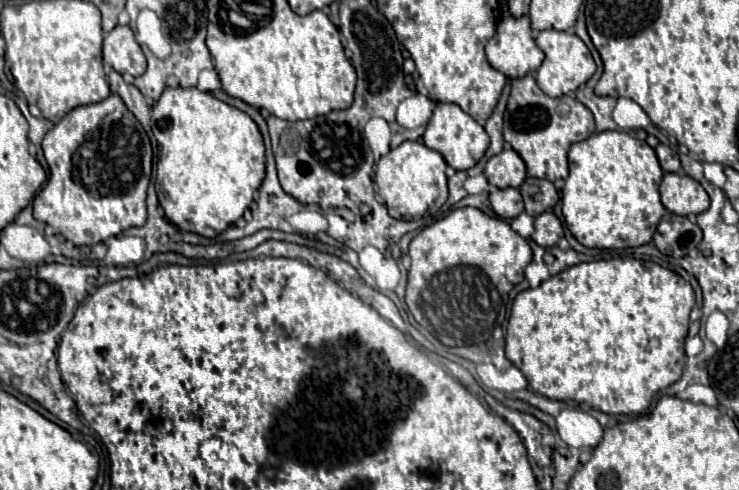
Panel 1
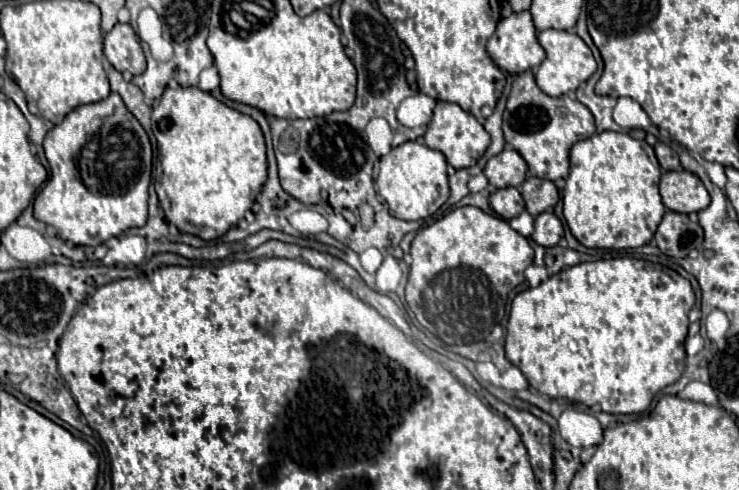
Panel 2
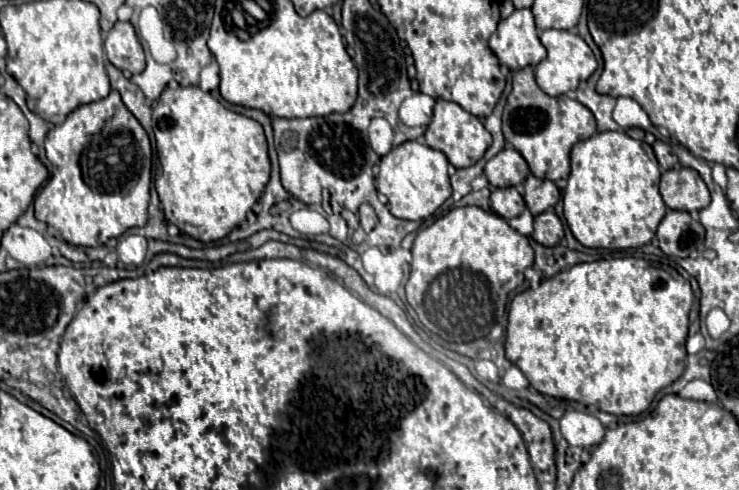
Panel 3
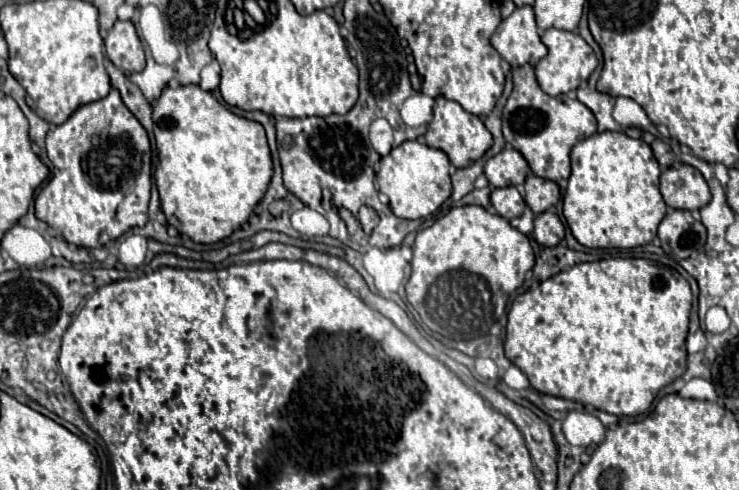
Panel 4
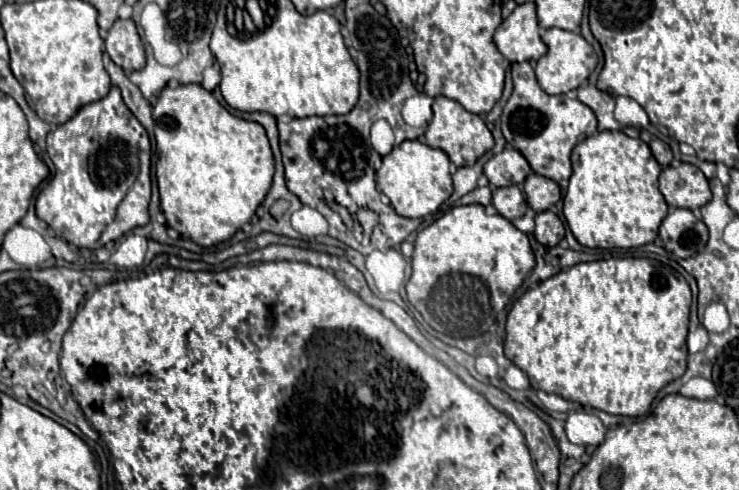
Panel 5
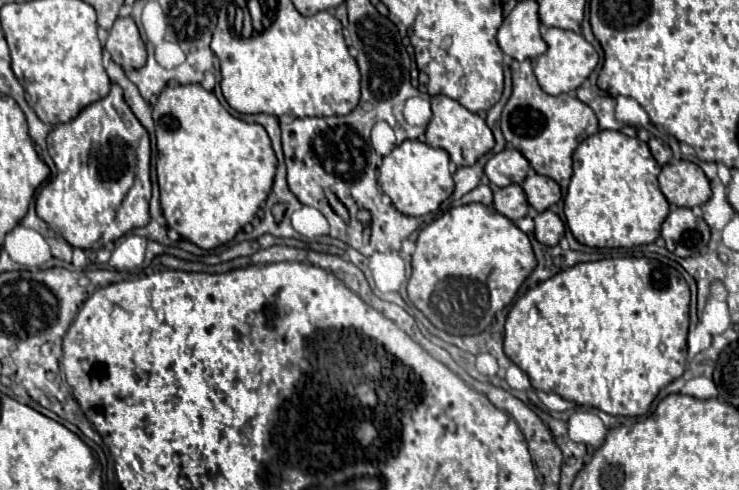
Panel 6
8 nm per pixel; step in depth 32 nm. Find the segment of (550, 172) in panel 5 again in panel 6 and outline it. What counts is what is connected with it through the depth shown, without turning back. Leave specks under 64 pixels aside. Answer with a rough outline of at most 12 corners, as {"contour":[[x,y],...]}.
{"contour":[[512,62],[502,134],[538,174],[570,180],[596,114]]}

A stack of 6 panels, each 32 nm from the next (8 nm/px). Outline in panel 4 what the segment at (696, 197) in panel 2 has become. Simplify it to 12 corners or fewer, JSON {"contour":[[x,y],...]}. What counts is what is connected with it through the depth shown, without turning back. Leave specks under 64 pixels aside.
{"contour":[[686,164],[662,172],[670,208],[700,210],[710,200],[702,174]]}

